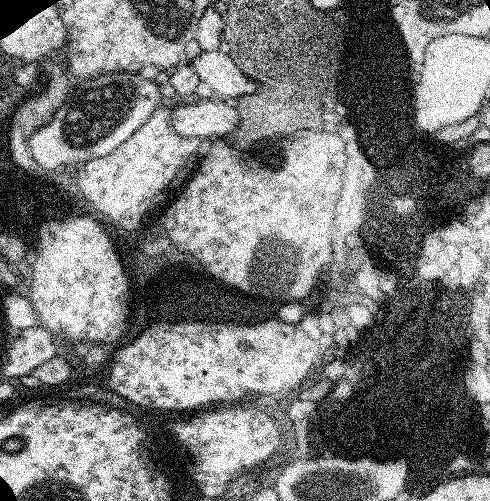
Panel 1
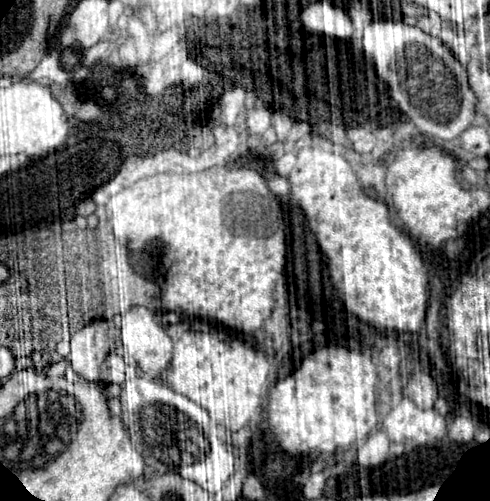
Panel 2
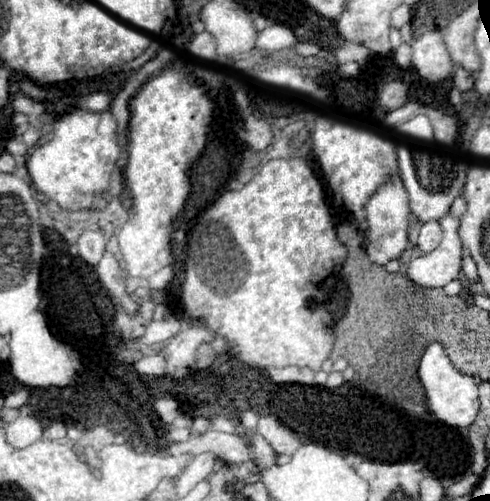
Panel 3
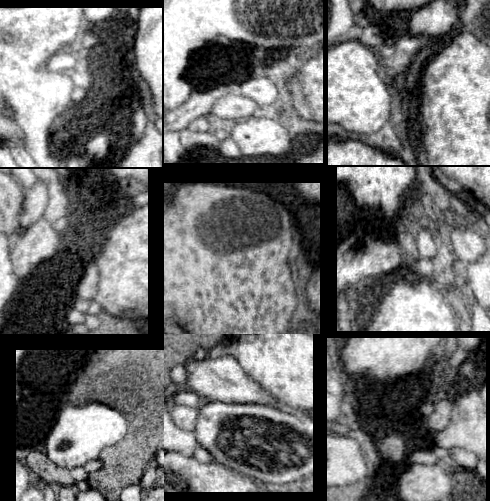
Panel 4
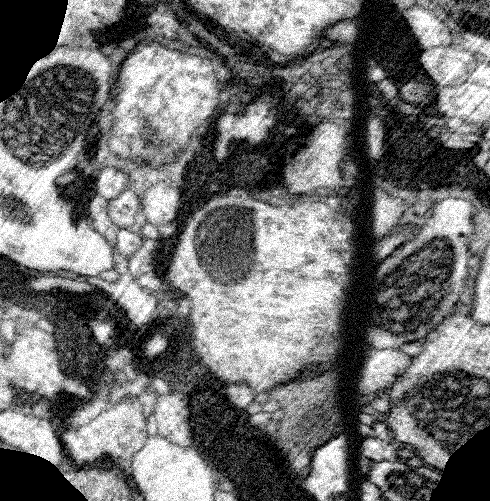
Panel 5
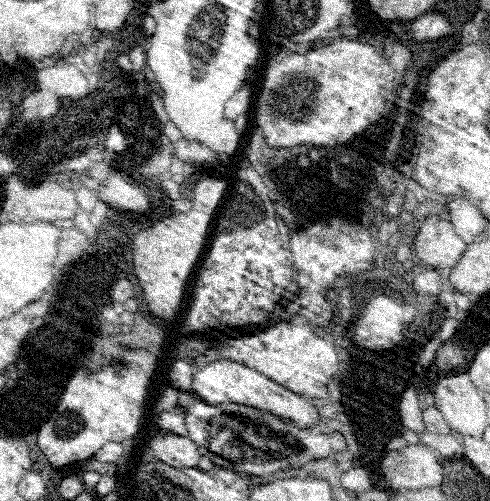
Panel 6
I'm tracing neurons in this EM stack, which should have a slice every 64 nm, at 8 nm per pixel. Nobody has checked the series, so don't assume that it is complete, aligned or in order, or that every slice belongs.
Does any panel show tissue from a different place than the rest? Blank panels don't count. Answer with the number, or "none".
none

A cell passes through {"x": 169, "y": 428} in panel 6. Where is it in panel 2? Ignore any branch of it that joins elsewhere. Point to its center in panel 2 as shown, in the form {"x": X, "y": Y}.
{"x": 114, "y": 369}

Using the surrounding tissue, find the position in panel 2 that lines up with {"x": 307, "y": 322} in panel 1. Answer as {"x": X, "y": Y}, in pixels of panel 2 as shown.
{"x": 281, "y": 169}

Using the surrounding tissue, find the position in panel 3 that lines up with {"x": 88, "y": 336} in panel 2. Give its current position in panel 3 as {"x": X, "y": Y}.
{"x": 424, "y": 279}

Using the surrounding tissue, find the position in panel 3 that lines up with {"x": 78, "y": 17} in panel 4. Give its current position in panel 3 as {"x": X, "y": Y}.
{"x": 42, "y": 448}

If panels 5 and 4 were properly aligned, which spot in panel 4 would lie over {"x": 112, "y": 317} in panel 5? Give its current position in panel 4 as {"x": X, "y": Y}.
{"x": 119, "y": 146}

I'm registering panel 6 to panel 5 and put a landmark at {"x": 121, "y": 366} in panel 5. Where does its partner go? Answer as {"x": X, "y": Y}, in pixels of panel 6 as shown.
{"x": 89, "y": 172}

